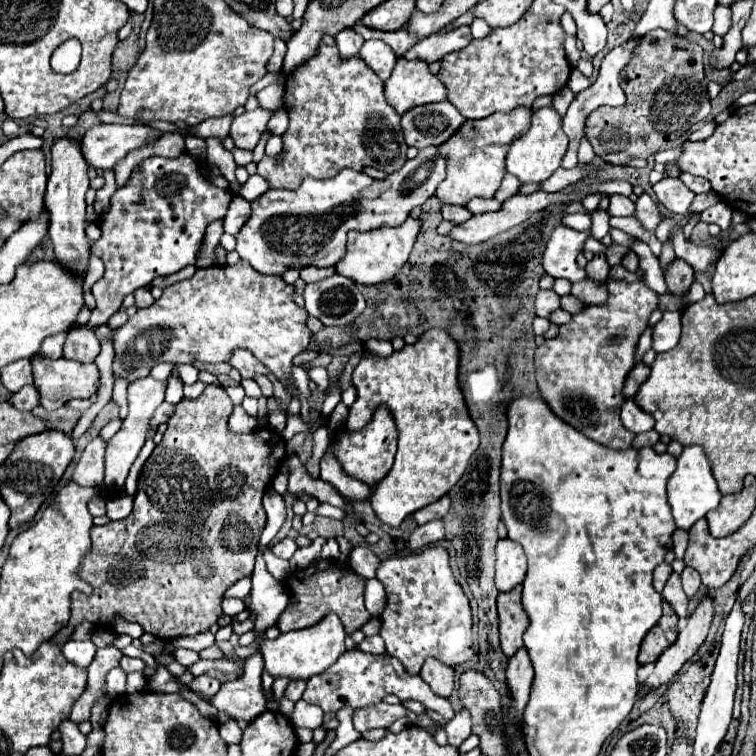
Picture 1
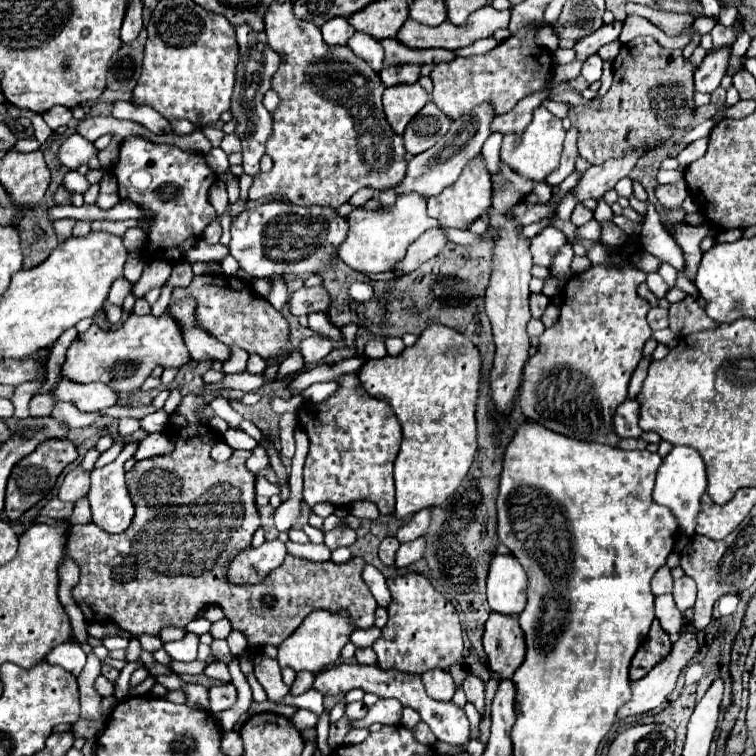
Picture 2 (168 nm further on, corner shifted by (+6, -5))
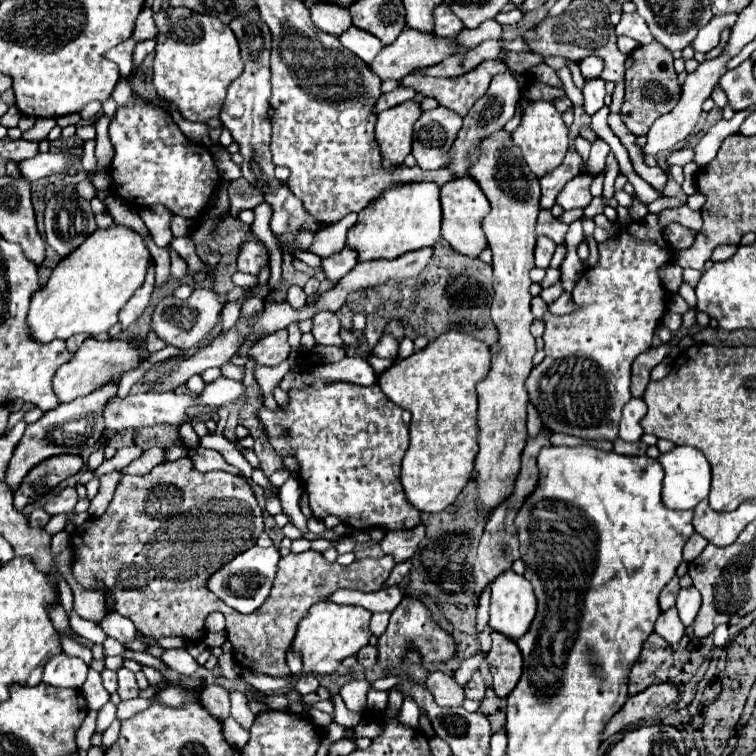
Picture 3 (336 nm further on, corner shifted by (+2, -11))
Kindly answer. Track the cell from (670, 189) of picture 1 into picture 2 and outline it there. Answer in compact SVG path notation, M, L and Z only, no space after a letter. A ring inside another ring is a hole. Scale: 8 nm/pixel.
M678 180L676 184L666 184L666 186L658 186L656 188L656 196L658 202L664 208L676 208L684 202L684 198L688 196L688 186L686 180Z

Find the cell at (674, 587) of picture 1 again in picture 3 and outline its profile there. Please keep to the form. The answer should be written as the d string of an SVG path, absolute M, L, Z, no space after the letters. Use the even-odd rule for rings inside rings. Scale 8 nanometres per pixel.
M672 608L672 610L666 610L660 614L660 618L656 620L656 628L654 628L656 634L660 634L668 644L676 646L680 642L680 638L684 636L684 624L680 622L678 618L678 612Z

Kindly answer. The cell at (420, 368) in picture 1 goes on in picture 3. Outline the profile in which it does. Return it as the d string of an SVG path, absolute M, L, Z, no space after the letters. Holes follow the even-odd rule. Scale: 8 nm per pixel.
M444 332L436 340L432 340L424 350L414 352L406 360L396 360L388 370L378 376L380 390L400 408L410 410L410 448L402 460L402 486L408 502L418 512L442 512L450 506L462 488L472 478L474 458L478 454L478 422L476 422L476 384L488 376L490 370L490 350L484 342L472 338L462 332Z

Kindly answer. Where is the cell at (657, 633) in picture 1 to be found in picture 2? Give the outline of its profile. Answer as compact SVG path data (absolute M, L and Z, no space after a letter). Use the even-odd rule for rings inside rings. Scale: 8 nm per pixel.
M654 620L650 626L650 632L646 636L646 640L642 642L642 646L638 648L638 652L632 658L630 664L630 680L640 680L644 678L660 660L664 660L672 650L672 642L670 636L662 630L660 622Z

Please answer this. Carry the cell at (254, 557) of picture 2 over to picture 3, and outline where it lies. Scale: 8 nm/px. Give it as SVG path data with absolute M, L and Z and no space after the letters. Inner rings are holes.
M252 546L250 550L238 554L232 562L228 562L224 568L220 568L210 580L208 580L208 588L220 598L224 600L228 606L232 606L234 610L242 612L242 614L250 614L254 612L270 594L272 590L272 582L274 576L278 572L278 560L280 560L280 552L276 546L270 548L260 548L260 546Z

